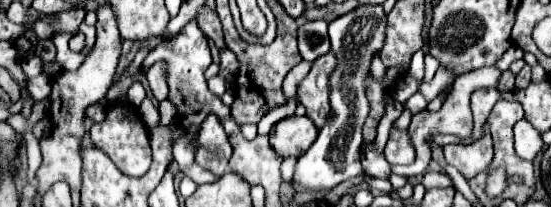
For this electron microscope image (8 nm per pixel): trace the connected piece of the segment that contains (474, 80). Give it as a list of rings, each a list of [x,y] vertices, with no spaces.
[[[489,66],[489,68],[479,68],[479,70],[473,70],[473,72],[467,72],[467,74],[461,74],[455,84],[453,84],[453,90],[449,92],[449,96],[445,98],[443,106],[439,112],[429,112],[429,110],[423,110],[419,114],[413,114],[413,120],[411,120],[411,126],[409,126],[409,134],[411,134],[411,140],[413,140],[413,146],[417,150],[417,164],[411,164],[411,166],[391,166],[391,170],[395,174],[401,174],[405,178],[409,176],[417,176],[417,174],[423,174],[429,166],[429,160],[431,160],[431,138],[435,134],[455,134],[459,138],[467,138],[471,134],[471,128],[473,128],[473,120],[471,120],[471,108],[467,108],[469,104],[469,96],[473,94],[473,90],[477,88],[483,88],[483,86],[497,86],[497,80],[501,76],[501,70],[497,70],[495,66]]]

